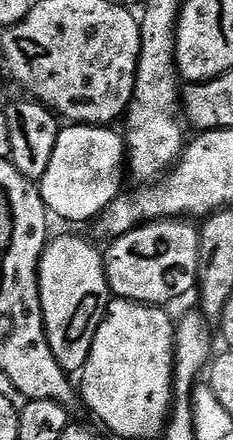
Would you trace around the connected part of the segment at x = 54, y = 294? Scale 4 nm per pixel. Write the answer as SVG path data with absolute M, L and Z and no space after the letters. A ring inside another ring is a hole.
M58 236L43 248L38 261L38 293L42 303L42 324L46 328L46 337L52 354L59 366L68 374L81 373L84 362L90 353L94 341L94 329L104 312L104 305L111 295L106 284L106 267L101 251L97 252L86 240L78 236Z

